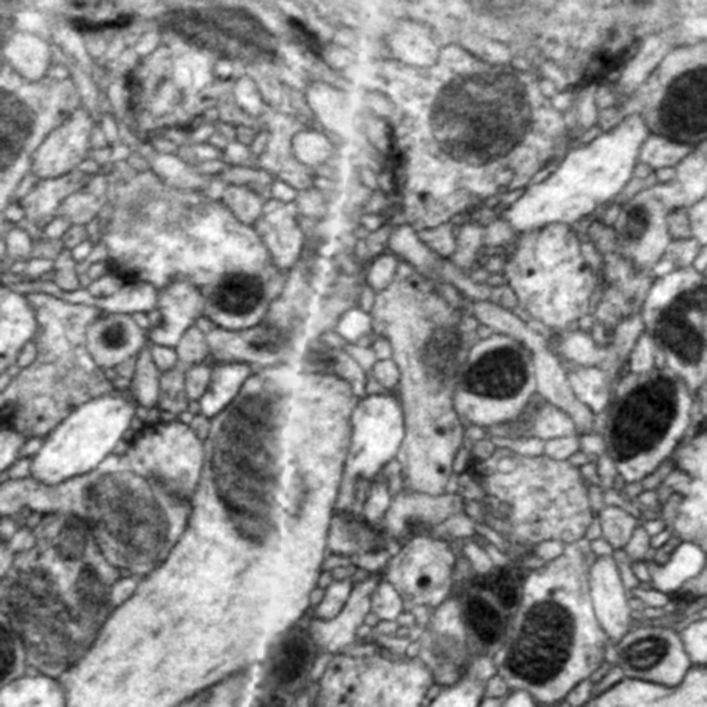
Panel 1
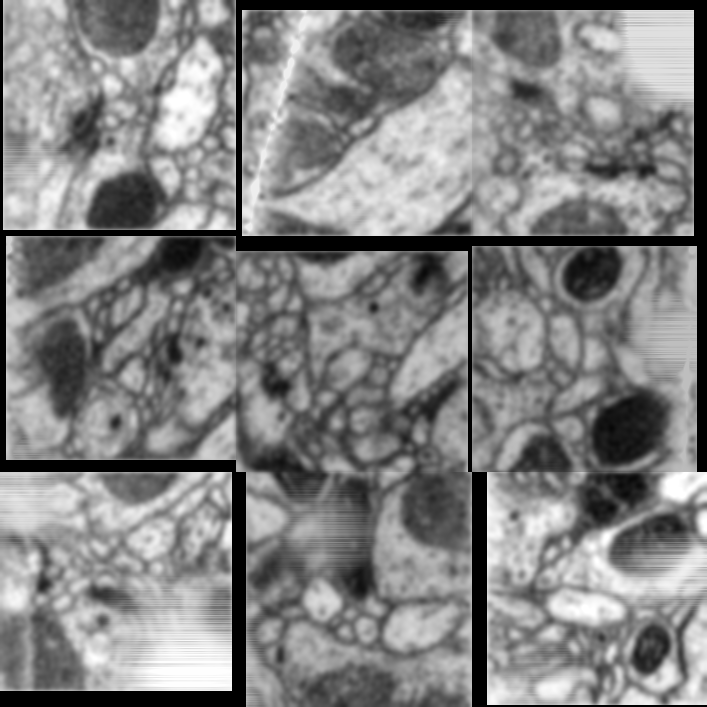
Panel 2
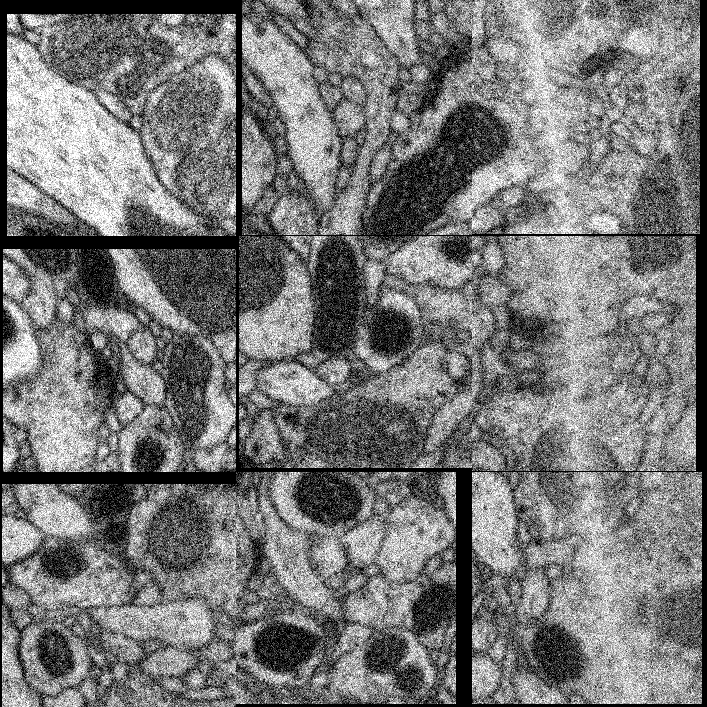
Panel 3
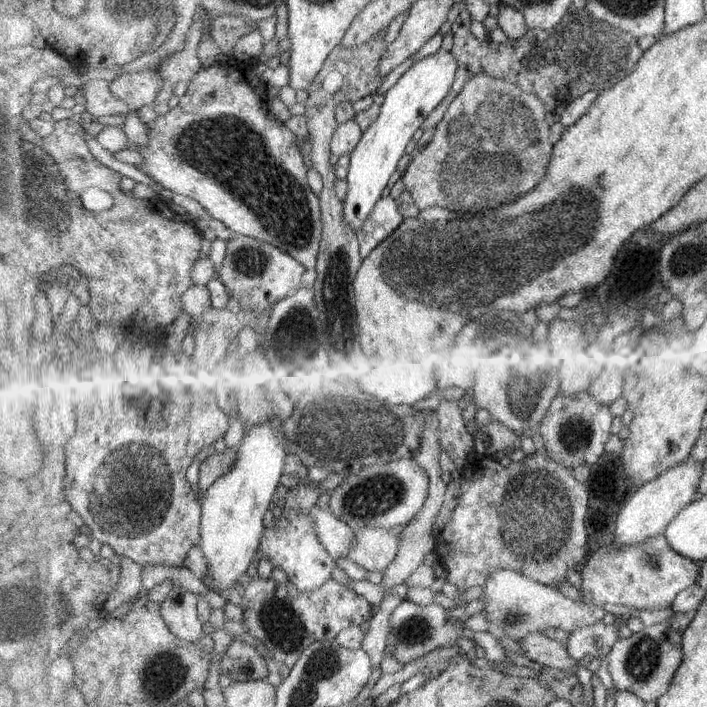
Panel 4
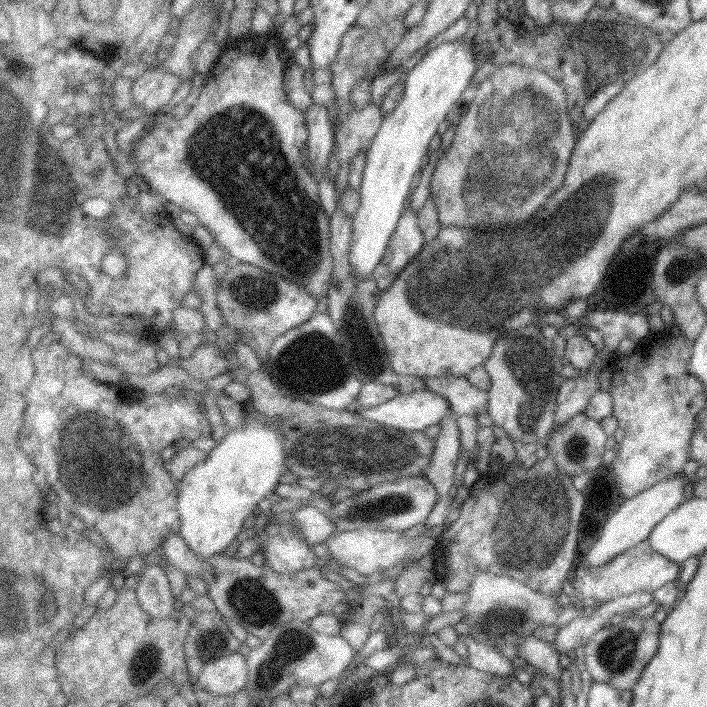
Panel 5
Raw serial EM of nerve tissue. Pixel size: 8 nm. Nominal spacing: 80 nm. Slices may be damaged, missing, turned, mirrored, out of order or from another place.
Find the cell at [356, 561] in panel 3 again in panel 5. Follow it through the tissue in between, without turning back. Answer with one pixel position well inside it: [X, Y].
[313, 520]

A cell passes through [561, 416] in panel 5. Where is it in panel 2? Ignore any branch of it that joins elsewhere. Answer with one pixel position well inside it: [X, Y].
[157, 307]

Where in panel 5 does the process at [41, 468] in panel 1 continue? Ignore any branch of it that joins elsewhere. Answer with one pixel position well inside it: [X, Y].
[389, 177]

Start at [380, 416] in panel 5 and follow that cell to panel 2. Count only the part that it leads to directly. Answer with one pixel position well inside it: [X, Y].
[412, 627]

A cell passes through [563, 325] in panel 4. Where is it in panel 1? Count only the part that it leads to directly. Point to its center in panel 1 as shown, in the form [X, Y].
[337, 594]

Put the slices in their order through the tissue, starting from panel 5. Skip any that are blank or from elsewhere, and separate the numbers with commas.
5, 4, 3, 2, 1

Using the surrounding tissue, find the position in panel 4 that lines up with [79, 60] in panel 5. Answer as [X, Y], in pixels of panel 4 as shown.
[50, 57]

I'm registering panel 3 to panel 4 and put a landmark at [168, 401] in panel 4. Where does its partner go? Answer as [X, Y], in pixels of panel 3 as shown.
[544, 389]

